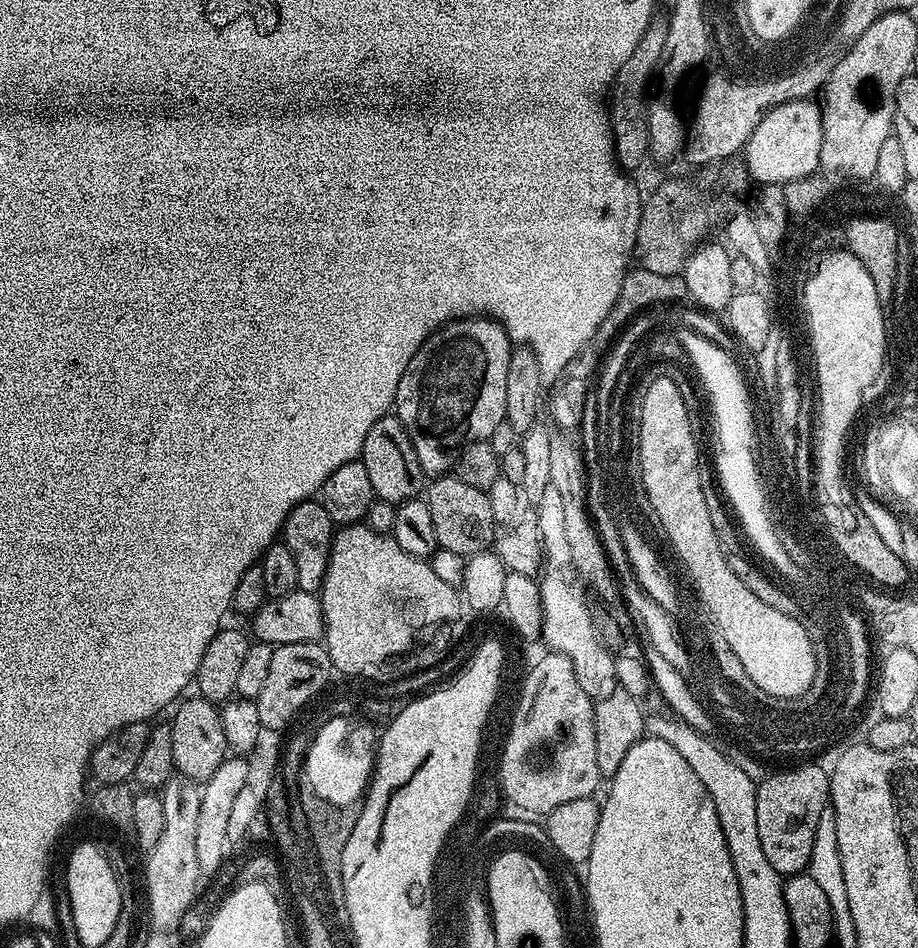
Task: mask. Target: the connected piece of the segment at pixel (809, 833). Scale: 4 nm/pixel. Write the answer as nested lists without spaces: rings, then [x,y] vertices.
[[[800,762],[797,768],[776,772],[756,785],[758,802],[758,838],[770,866],[778,870],[781,878],[801,875],[810,862],[814,850],[814,834],[818,818],[830,804],[830,776],[816,764]]]

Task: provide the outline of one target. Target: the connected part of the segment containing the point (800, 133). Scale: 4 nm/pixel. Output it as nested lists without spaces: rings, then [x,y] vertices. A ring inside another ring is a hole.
[[[811,99],[795,100],[779,104],[777,108],[771,108],[758,122],[756,129],[750,134],[748,141],[744,143],[742,156],[749,177],[753,176],[760,186],[779,186],[778,184],[791,185],[795,180],[806,179],[820,168],[820,155],[822,154],[822,126],[824,118],[819,103]]]

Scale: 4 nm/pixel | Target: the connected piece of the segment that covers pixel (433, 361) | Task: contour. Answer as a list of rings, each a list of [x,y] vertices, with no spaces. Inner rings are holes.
[[[477,314],[441,324],[424,339],[414,358],[410,358],[410,366],[406,366],[402,382],[398,382],[394,414],[406,426],[410,442],[414,442],[418,462],[429,477],[447,473],[453,467],[454,454],[468,444],[488,440],[498,424],[505,421],[506,374],[510,371],[513,347],[514,342],[500,321]]]

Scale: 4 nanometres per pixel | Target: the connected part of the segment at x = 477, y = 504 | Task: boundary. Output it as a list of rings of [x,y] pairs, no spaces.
[[[444,474],[427,485],[426,499],[434,517],[434,534],[440,548],[454,550],[454,554],[467,558],[493,547],[498,525],[494,510],[490,510],[487,491],[467,485],[456,474]]]

